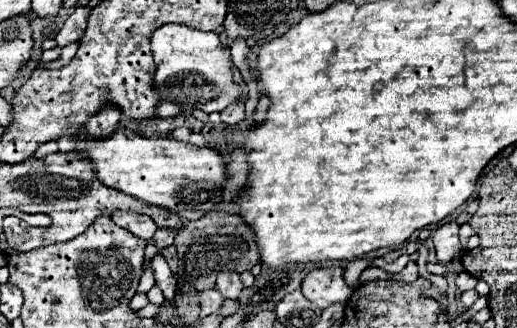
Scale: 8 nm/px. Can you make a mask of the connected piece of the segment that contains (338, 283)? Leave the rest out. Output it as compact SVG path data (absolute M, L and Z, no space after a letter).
M321 267L309 271L301 289L303 295L319 309L325 309L337 301L347 301L351 297L351 287L345 283L341 267Z

